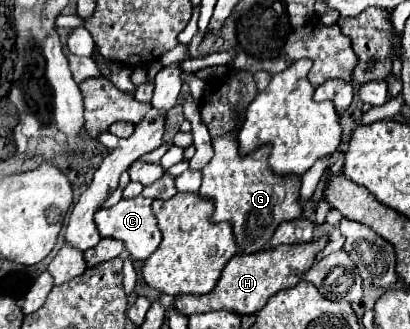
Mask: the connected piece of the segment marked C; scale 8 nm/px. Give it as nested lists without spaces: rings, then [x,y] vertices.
[[[137,196],[133,200],[121,200],[119,204],[115,204],[111,208],[101,208],[95,214],[95,224],[97,224],[101,236],[109,236],[109,238],[117,238],[117,240],[125,242],[125,252],[133,260],[141,260],[141,262],[147,260],[161,244],[161,230],[157,226],[155,214],[151,210],[151,198],[145,198],[145,196]]]

